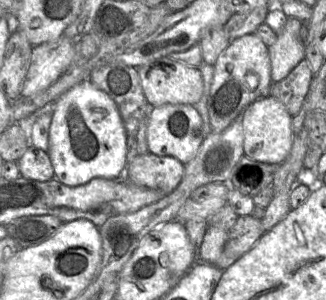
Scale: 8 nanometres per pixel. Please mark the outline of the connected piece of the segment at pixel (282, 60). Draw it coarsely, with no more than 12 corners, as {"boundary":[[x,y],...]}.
{"boundary":[[288,17],[269,46],[272,82],[305,59],[302,25]]}

